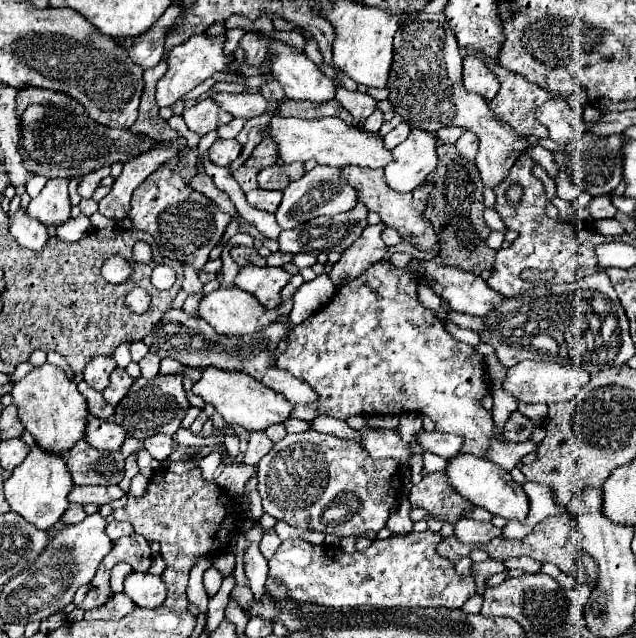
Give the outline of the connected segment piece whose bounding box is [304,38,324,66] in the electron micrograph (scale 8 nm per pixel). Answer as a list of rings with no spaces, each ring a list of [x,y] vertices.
[[[314,38],[306,39],[306,46],[304,48],[305,54],[310,58],[317,66],[320,66],[324,59],[319,51],[318,44]]]

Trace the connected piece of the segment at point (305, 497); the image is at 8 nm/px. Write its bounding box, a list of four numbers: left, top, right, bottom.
[258,431,402,535]

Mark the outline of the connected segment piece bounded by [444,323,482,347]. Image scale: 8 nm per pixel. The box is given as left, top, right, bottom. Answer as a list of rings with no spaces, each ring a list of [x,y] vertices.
[[[444,323],[446,329],[458,339],[458,341],[464,341],[464,343],[470,343],[472,347],[478,347],[482,341],[480,341],[480,335],[476,331],[470,331],[470,329],[462,329],[462,327],[454,327],[450,323]]]

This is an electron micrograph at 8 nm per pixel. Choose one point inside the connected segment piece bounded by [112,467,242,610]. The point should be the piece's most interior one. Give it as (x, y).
(187, 515)

